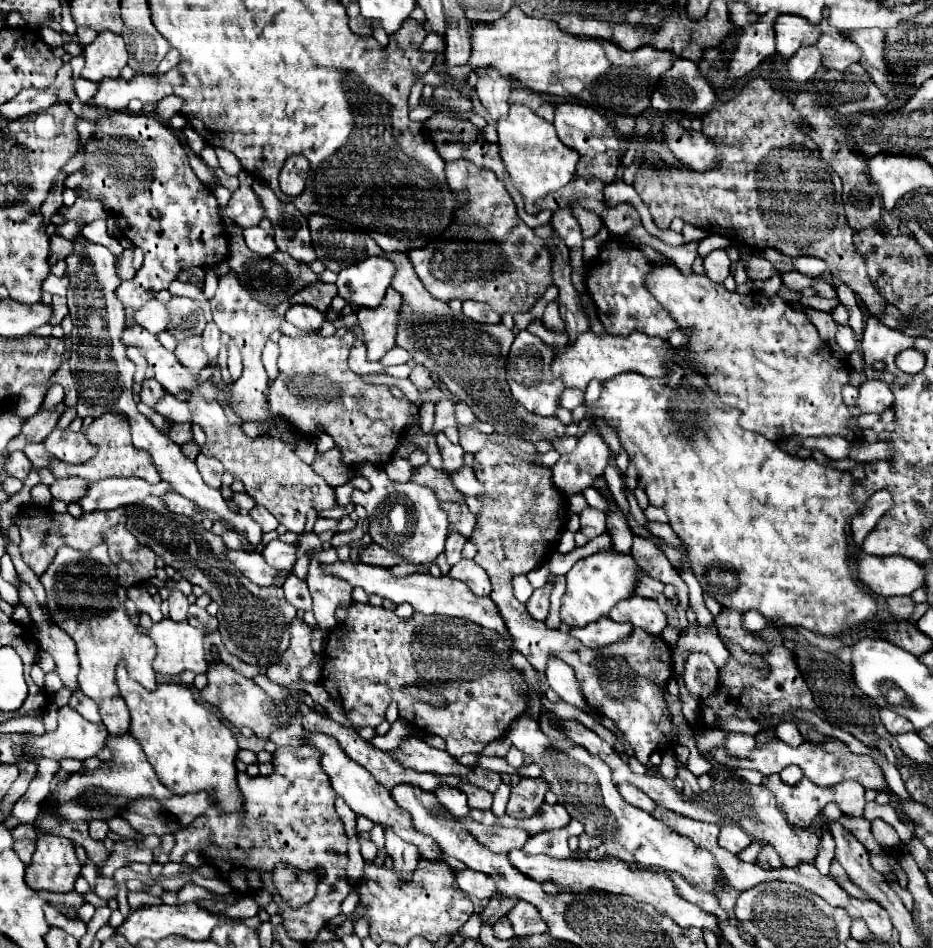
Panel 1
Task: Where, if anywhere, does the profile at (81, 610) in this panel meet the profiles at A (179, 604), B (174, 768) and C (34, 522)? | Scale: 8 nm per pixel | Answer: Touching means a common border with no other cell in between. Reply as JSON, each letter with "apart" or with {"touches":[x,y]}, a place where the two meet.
{"A":"apart","B":{"touches":[121,694]},"C":{"touches":[86,551]}}

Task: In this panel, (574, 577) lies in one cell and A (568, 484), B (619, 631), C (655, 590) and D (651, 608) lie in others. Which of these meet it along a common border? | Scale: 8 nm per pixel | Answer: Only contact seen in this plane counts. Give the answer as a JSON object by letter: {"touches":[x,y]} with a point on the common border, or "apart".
{"A":"apart","B":{"touches":[590,622]},"C":{"touches":[636,582]},"D":{"touches":[619,602]}}

